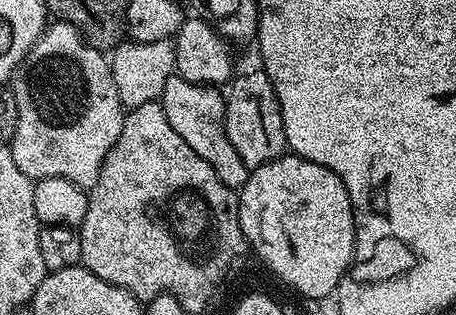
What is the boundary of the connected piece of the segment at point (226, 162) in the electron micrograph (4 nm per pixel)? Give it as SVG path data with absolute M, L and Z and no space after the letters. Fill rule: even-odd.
M171 75L162 92L160 104L176 135L180 135L180 139L184 139L184 143L188 143L188 147L192 147L192 151L200 155L200 159L214 168L216 175L220 175L220 183L241 191L251 170L247 169L240 155L236 155L236 147L232 147L226 134L226 103L223 94L217 88L197 85L183 77Z

